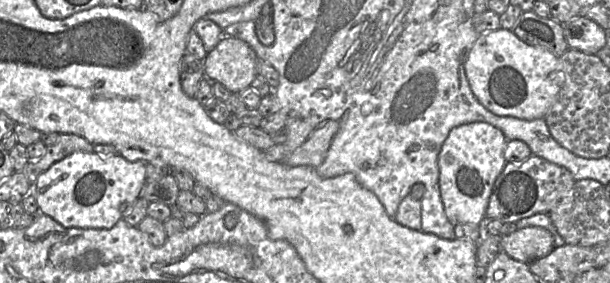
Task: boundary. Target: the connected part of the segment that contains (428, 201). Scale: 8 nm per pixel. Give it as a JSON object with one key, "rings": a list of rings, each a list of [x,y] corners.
{"rings":[[[422,180],[422,184],[425,187],[425,191],[423,193],[423,196],[420,199],[420,204],[421,204],[420,231],[424,233],[436,235],[442,239],[447,239],[447,240],[455,239],[454,224],[449,221],[449,219],[445,214],[438,185],[427,187],[424,180]]]}

